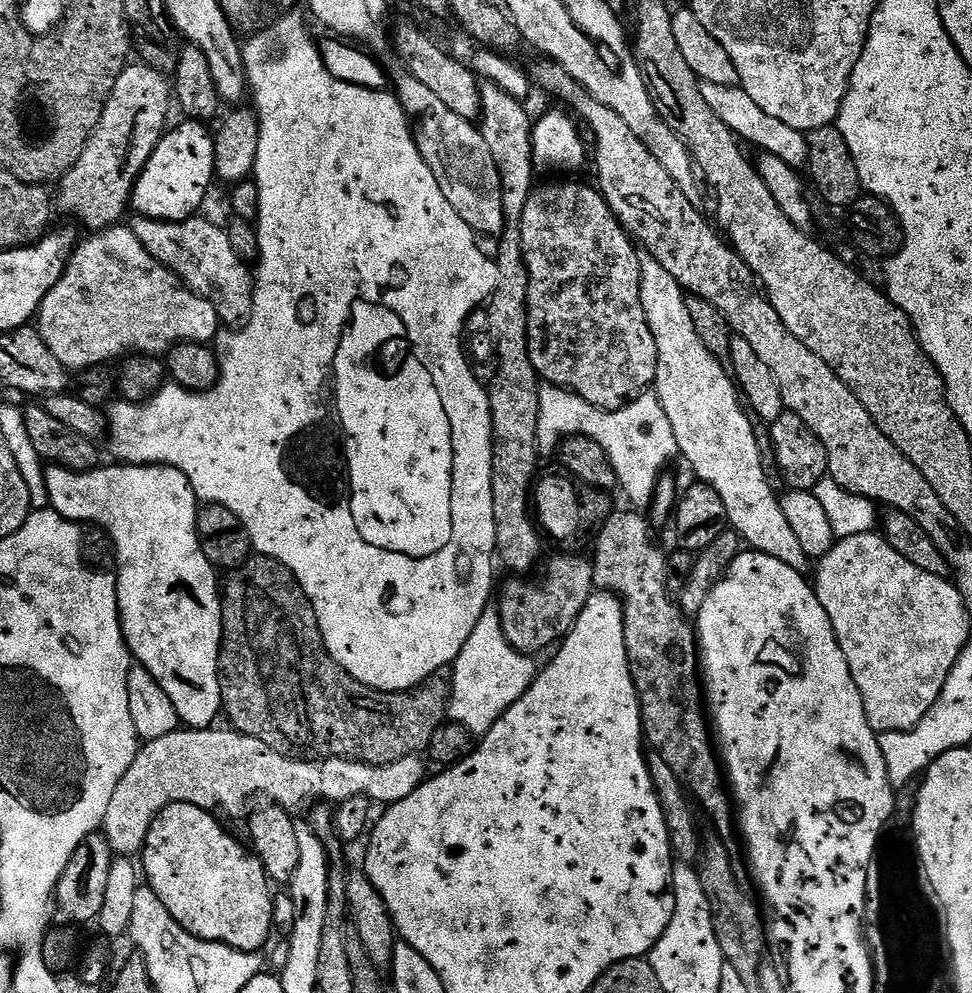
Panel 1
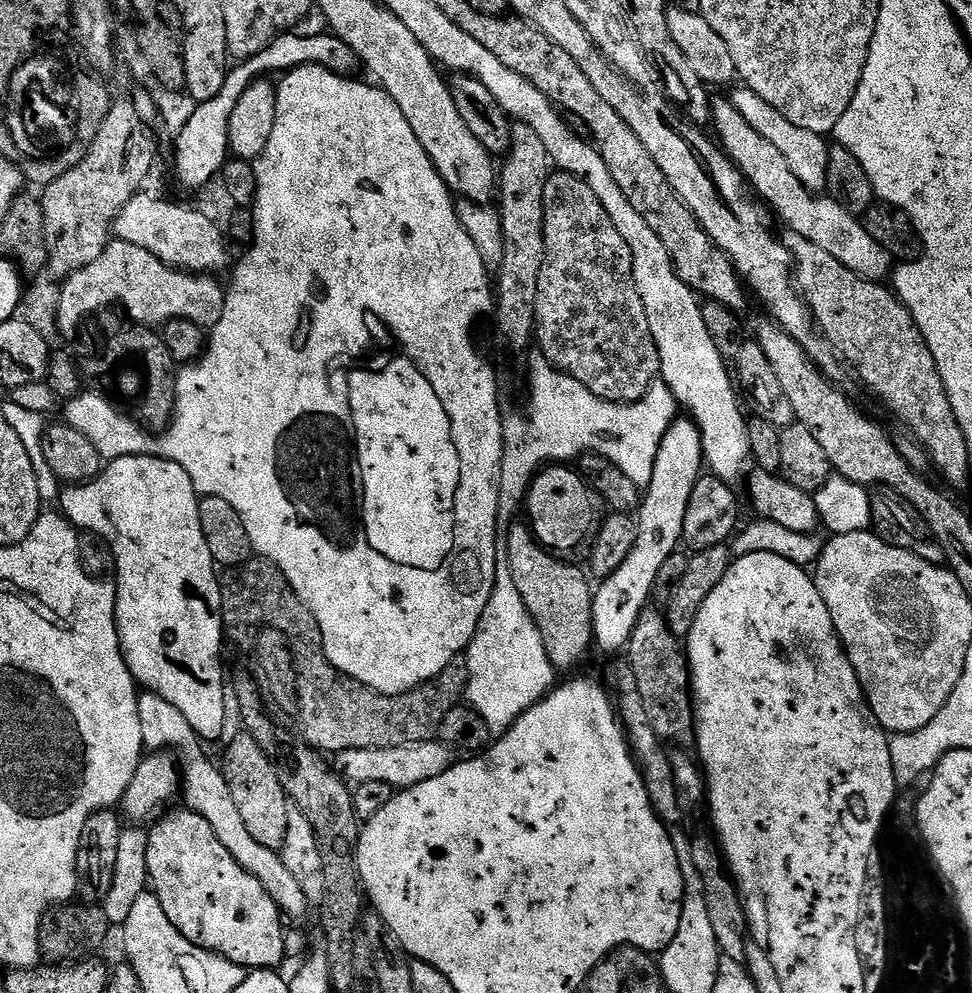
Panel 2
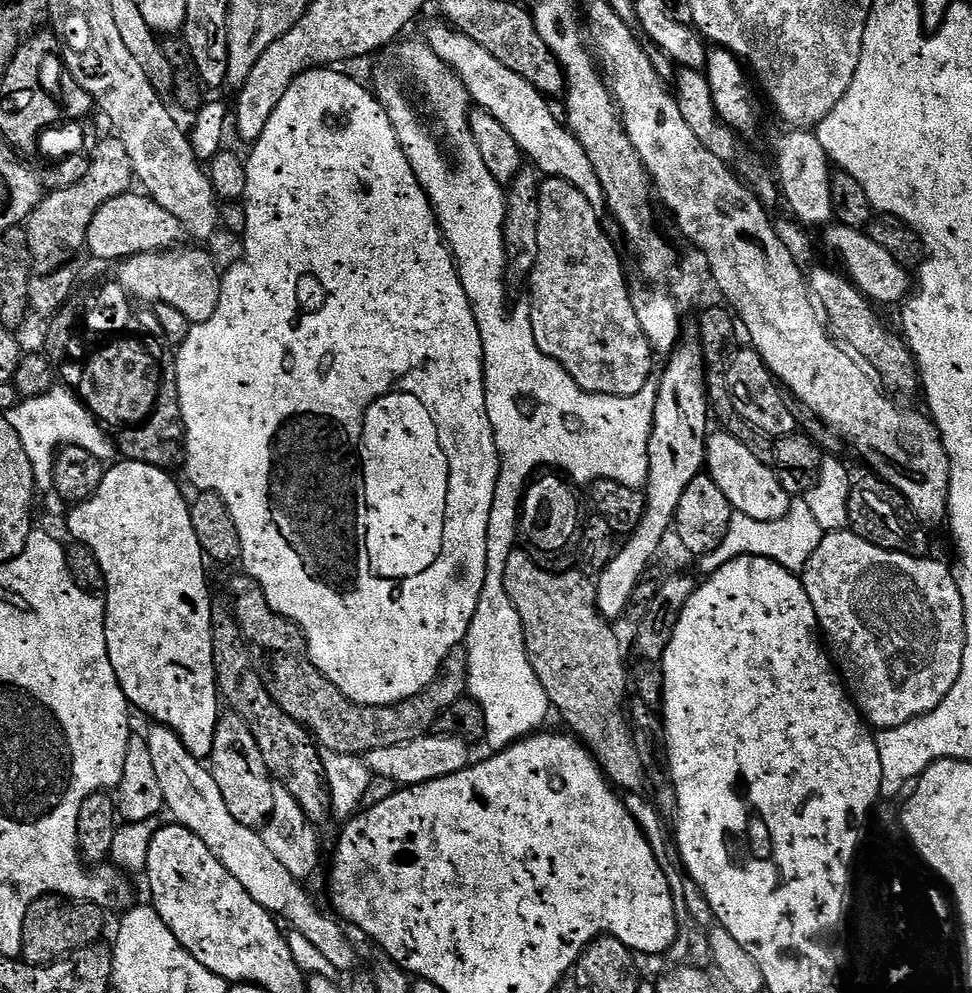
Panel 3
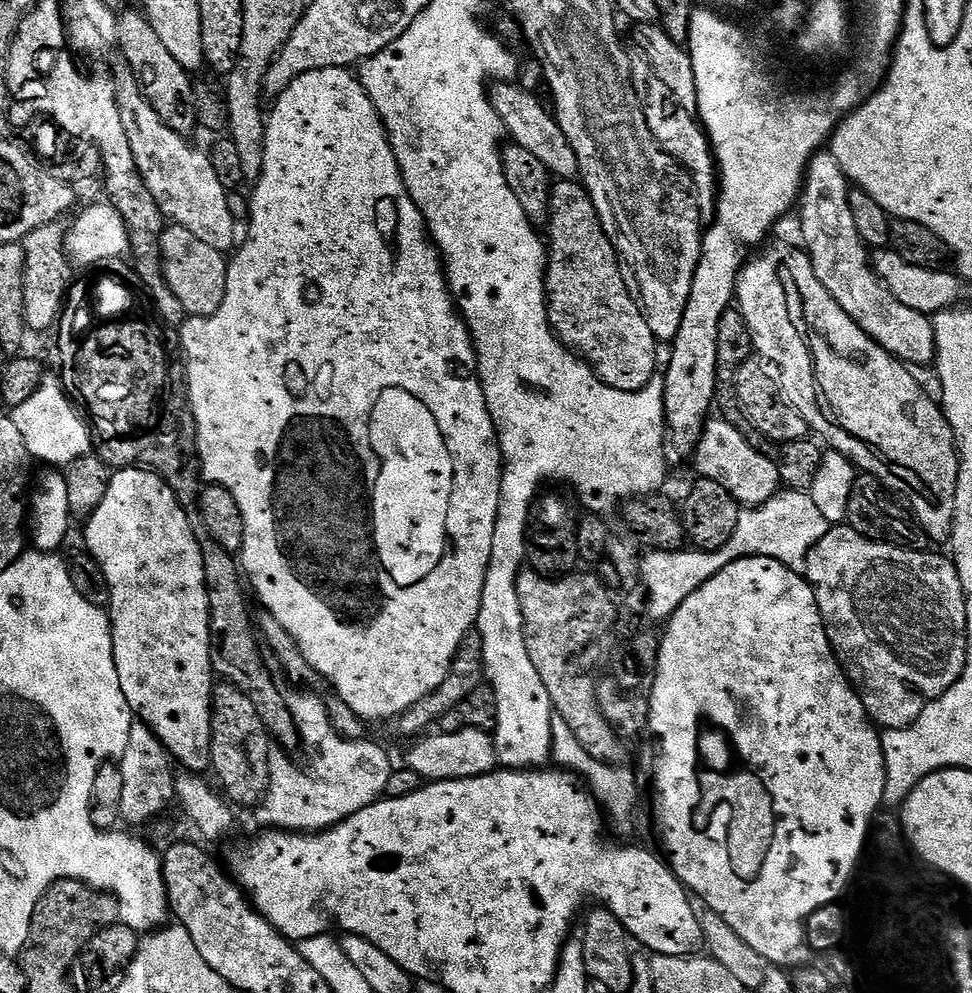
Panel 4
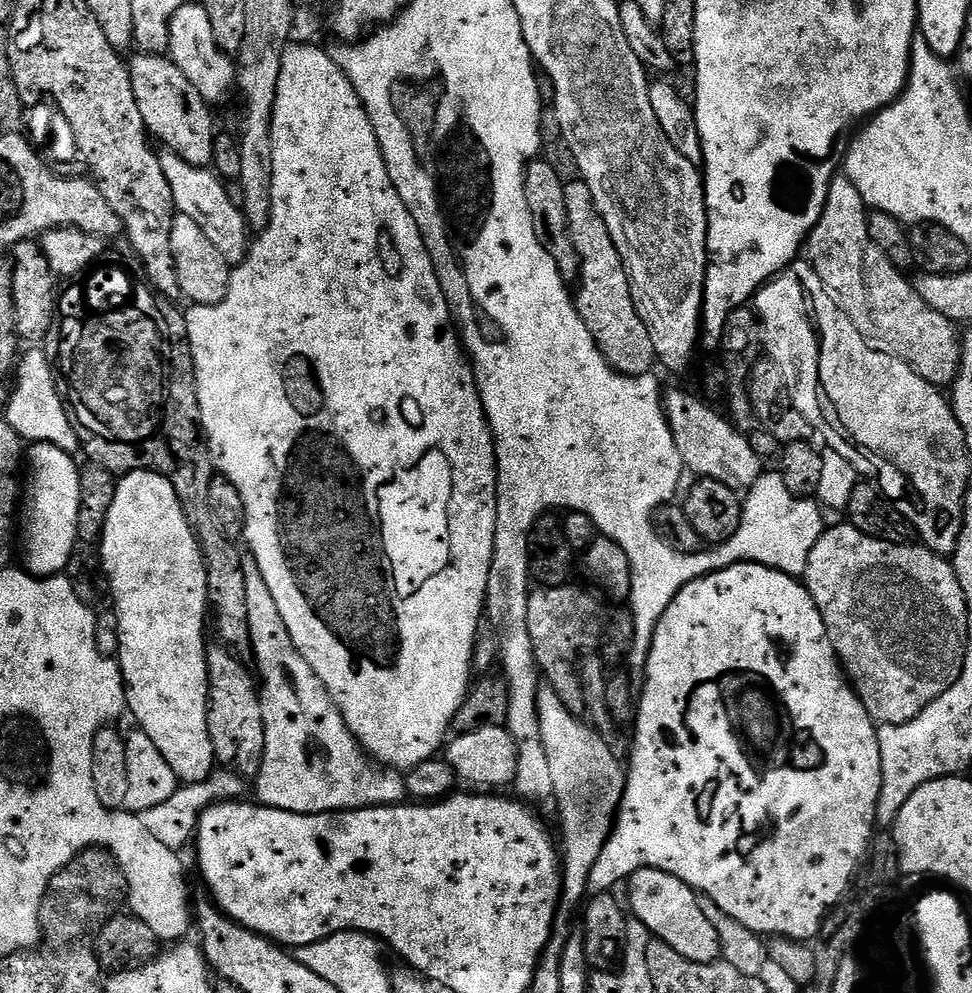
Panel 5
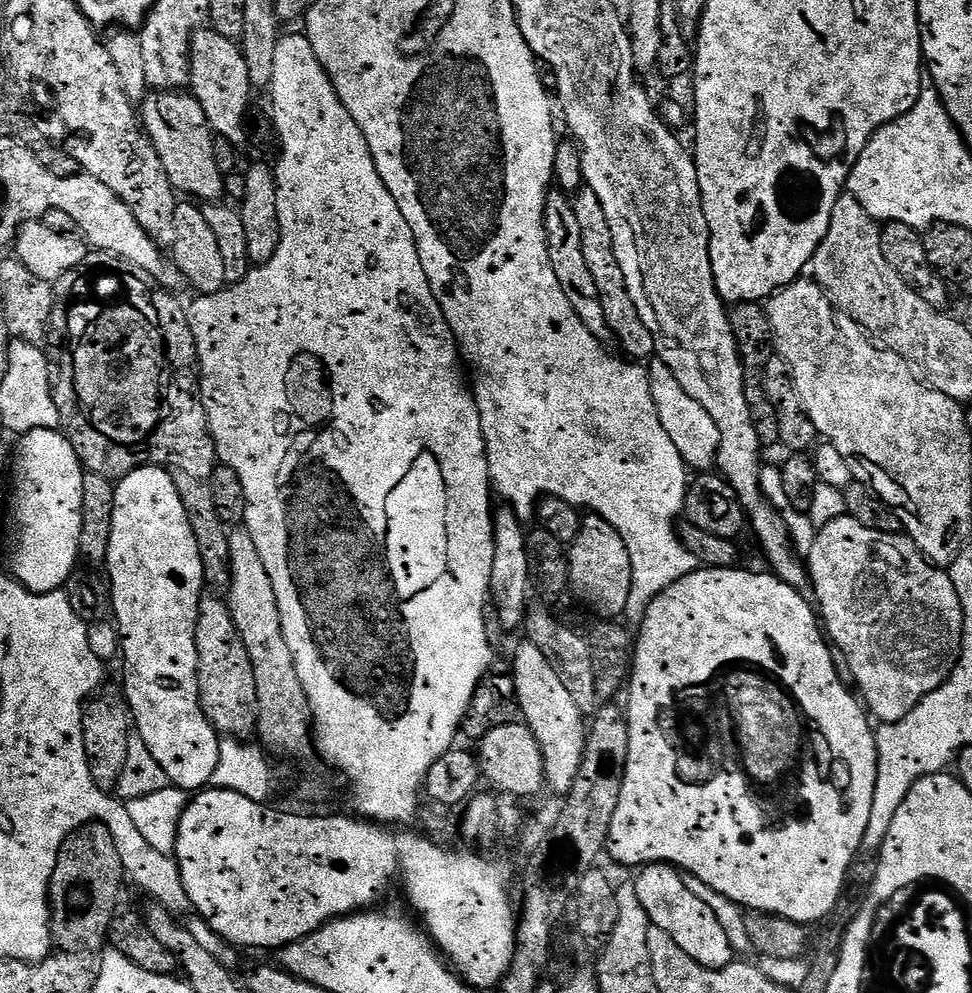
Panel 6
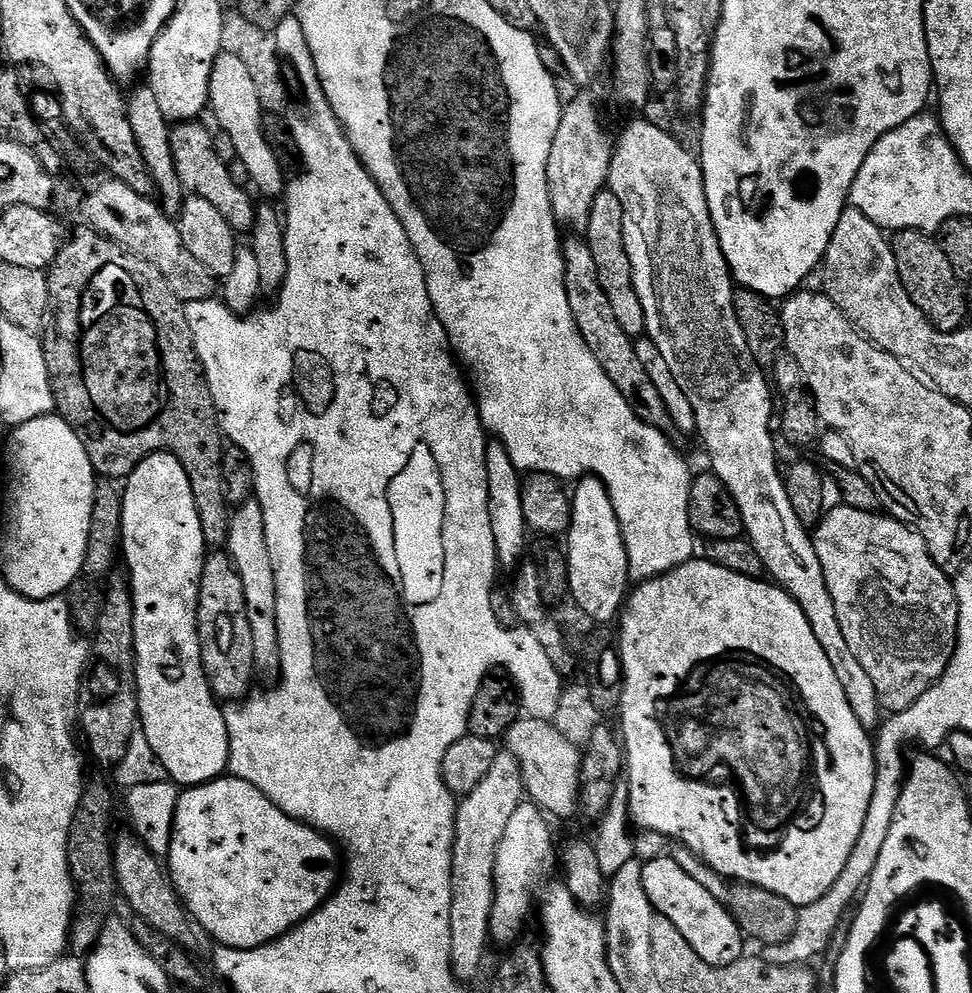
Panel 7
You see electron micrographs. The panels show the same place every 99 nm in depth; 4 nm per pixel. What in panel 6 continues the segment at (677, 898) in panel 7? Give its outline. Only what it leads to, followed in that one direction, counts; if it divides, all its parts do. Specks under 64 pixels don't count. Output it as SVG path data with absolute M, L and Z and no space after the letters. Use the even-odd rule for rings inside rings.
M649 864L639 869L640 880L635 881L638 902L646 910L646 914L652 920L653 928L666 930L694 962L698 962L707 968L724 968L733 963L732 940L724 929L725 921L716 916L705 902L697 895L686 890L682 875L671 864Z

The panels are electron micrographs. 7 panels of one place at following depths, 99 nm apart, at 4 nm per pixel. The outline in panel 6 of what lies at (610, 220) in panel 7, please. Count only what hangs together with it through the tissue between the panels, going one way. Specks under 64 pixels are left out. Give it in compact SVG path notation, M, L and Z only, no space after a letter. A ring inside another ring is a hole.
M591 190L581 191L575 197L574 203L578 214L578 227L582 229L582 250L586 253L590 274L594 274L594 282L598 282L598 294L602 298L602 306L606 310L606 320L612 330L615 343L618 342L624 347L623 355L625 357L636 362L647 361L656 356L654 334L650 334L650 330L646 330L646 322L642 322L642 318L634 306L634 298L630 298L630 290L626 290L626 278L618 266L614 238L610 232L610 222L606 220L606 210L602 208L602 202L598 202L598 198Z

